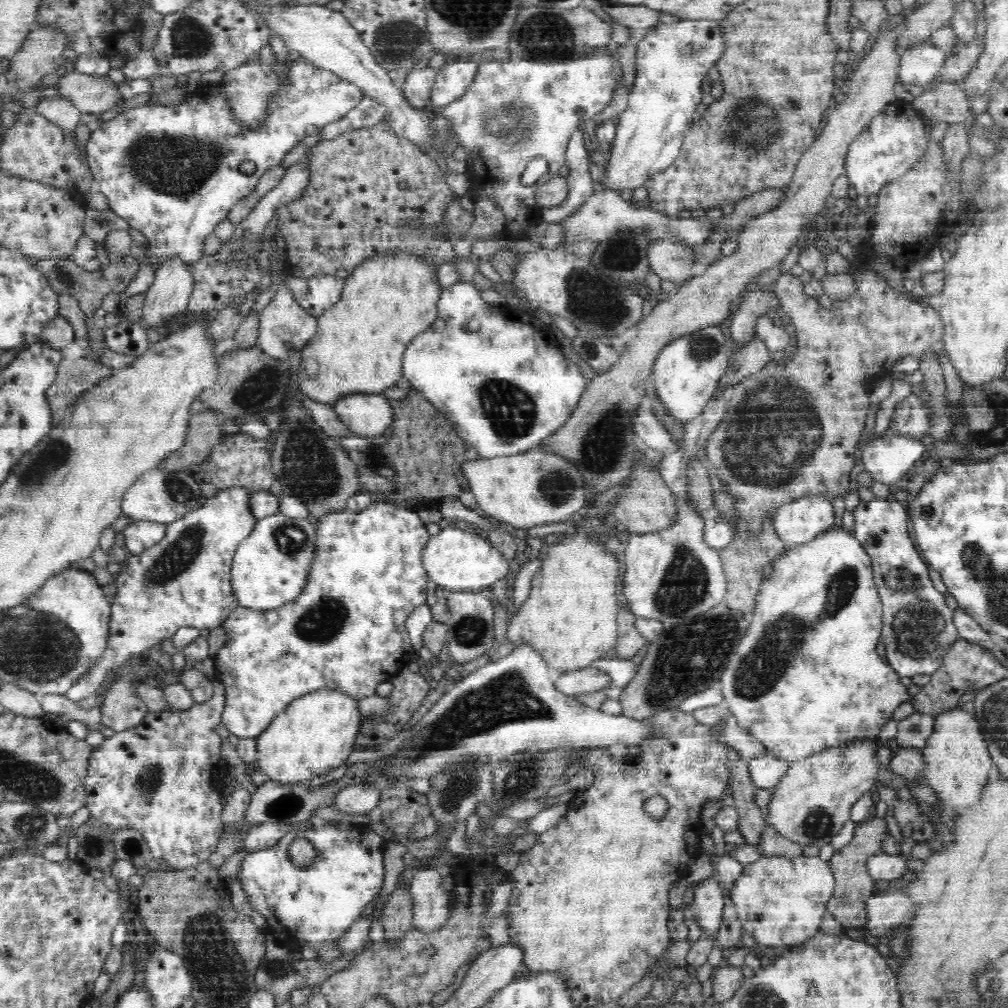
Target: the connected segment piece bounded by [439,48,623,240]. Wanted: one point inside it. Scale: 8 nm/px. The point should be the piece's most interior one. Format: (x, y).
(515, 111)

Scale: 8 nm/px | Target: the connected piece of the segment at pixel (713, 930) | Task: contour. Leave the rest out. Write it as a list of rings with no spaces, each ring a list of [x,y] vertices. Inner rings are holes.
[[[716,877],[706,878],[694,887],[691,911],[698,926],[703,930],[702,935],[711,939],[717,935],[722,924],[725,894],[726,890]]]

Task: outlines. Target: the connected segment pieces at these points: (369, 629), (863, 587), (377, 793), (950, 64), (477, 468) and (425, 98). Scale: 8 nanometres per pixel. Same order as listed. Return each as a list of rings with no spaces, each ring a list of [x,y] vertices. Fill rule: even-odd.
[[[377,497],[367,509],[360,510],[358,513],[344,509],[320,517],[315,526],[316,566],[312,566],[312,582],[308,582],[308,586],[304,586],[304,594],[300,594],[296,601],[288,602],[287,605],[268,613],[259,614],[250,609],[242,609],[239,606],[224,621],[223,627],[228,640],[215,656],[214,670],[215,678],[224,685],[226,697],[221,725],[238,738],[257,738],[259,734],[266,730],[269,722],[272,722],[277,714],[284,712],[292,701],[303,697],[304,694],[315,693],[316,690],[334,689],[359,701],[361,698],[376,695],[376,688],[379,684],[390,682],[395,676],[398,676],[400,671],[411,662],[411,656],[416,650],[412,646],[408,631],[404,628],[405,622],[410,613],[417,606],[426,603],[428,598],[429,577],[423,566],[423,553],[427,549],[428,542],[431,541],[431,535],[428,533],[427,527],[428,522],[424,522],[424,518],[420,518],[416,508],[402,508],[400,504],[393,504],[393,502]]]
[[[832,526],[824,534],[814,538],[811,542],[789,547],[773,564],[770,576],[759,586],[755,609],[749,618],[749,627],[746,634],[740,639],[736,646],[735,653],[728,659],[726,669],[718,681],[723,691],[724,702],[728,705],[729,712],[733,714],[734,723],[740,728],[746,729],[752,736],[764,743],[768,753],[774,757],[784,758],[791,762],[799,761],[808,755],[819,753],[829,747],[835,747],[855,741],[856,739],[877,740],[880,728],[892,720],[894,710],[911,700],[908,687],[900,682],[900,675],[892,669],[882,656],[876,654],[876,646],[881,641],[882,622],[882,601],[879,598],[877,587],[873,582],[872,561],[861,543],[856,540],[850,532],[842,529],[837,530]]]
[[[363,783],[346,786],[334,796],[334,807],[344,814],[367,814],[380,802],[381,791]]]
[[[986,24],[978,26],[978,36],[973,42],[961,51],[947,58],[943,70],[939,73],[939,80],[942,83],[956,83],[961,86],[964,78],[978,65],[978,60],[985,49],[984,34]]]
[[[530,449],[530,452],[508,458],[480,458],[463,465],[469,490],[478,506],[496,520],[508,523],[522,534],[532,526],[565,522],[577,515],[586,502],[587,491],[577,468],[564,457]]]
[[[428,66],[422,68],[422,70],[412,69],[402,90],[409,106],[412,106],[413,109],[424,109],[428,101],[431,100],[431,92],[438,72],[438,69]]]

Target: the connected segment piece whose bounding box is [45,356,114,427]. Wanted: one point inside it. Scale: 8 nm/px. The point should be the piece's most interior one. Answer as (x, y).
(74, 377)

